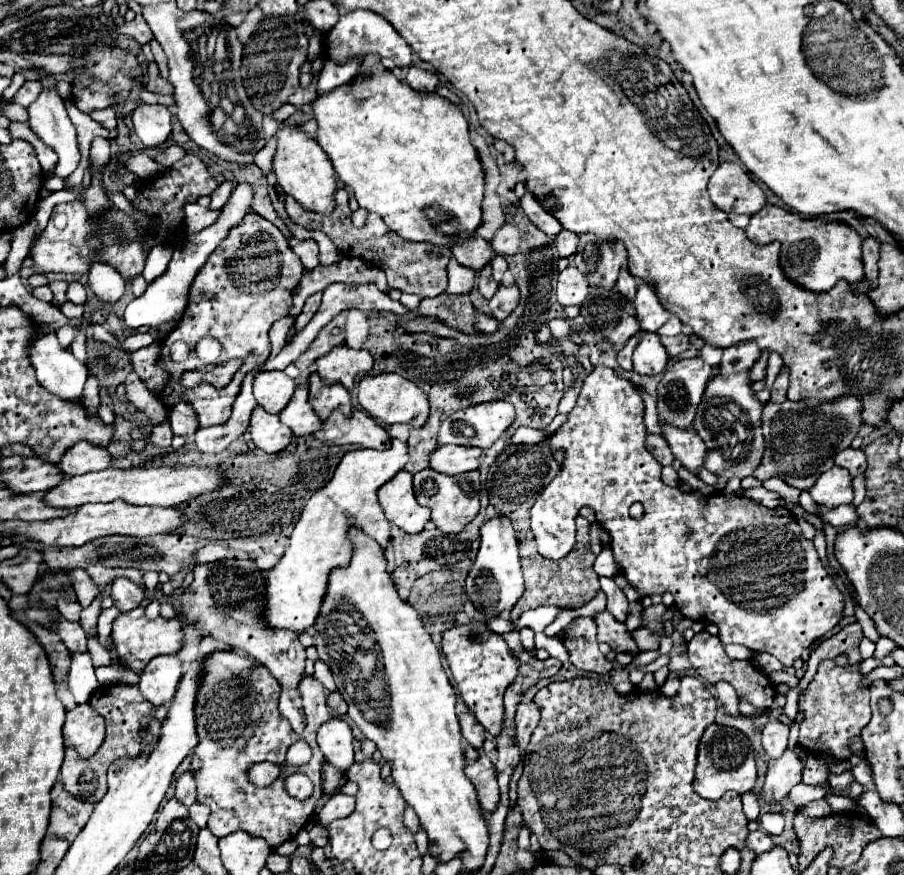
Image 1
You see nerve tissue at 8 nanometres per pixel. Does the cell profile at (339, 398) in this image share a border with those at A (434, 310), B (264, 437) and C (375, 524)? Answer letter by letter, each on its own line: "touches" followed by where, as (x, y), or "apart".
A: apart
B: apart
C: apart

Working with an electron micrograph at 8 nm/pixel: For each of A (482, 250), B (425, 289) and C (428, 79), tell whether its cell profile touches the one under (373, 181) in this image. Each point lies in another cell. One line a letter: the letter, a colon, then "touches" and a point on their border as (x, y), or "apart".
A: touches (464, 240)
B: touches (404, 238)
C: touches (417, 89)

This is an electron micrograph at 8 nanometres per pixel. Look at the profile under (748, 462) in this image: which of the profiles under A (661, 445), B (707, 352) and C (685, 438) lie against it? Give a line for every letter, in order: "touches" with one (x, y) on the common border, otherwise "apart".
A: apart
B: touches (722, 357)
C: touches (704, 443)

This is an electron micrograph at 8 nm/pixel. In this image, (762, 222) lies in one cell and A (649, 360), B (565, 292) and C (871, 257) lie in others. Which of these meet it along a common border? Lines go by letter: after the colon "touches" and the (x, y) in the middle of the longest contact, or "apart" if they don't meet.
A: apart
B: apart
C: touches (861, 258)

